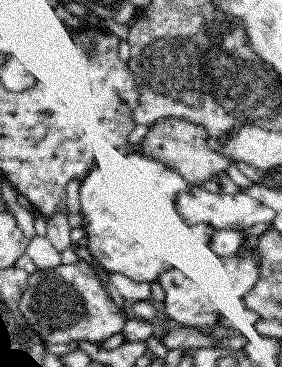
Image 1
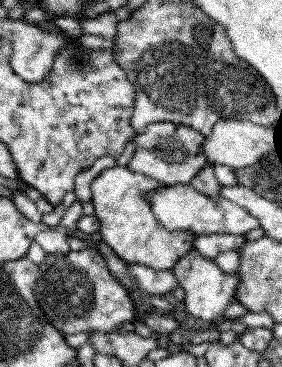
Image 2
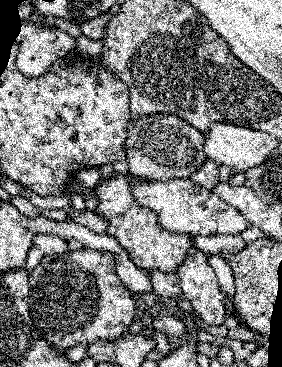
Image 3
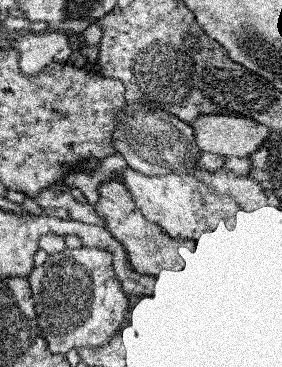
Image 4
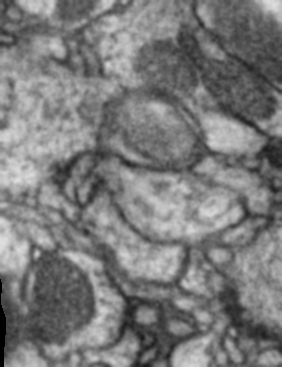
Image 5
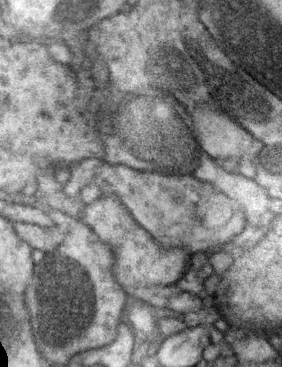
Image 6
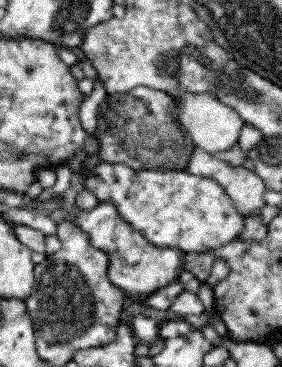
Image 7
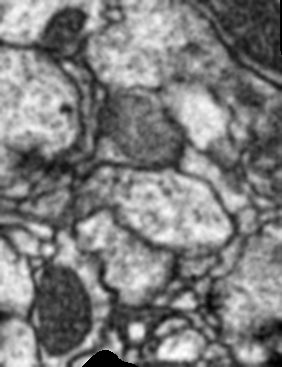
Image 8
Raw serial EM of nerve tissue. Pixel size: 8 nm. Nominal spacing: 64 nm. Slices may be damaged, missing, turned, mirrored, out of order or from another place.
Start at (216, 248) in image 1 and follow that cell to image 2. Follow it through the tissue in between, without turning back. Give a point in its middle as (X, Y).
(211, 246)

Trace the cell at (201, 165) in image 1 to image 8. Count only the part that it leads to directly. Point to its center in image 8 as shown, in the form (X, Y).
(130, 127)

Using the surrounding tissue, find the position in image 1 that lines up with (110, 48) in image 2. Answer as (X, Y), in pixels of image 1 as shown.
(118, 44)

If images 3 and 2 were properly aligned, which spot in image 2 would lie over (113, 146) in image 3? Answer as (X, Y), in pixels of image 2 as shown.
(112, 143)

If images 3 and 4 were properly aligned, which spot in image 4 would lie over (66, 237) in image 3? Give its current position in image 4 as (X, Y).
(69, 236)

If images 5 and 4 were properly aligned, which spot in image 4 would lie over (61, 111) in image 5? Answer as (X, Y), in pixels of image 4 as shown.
(60, 111)

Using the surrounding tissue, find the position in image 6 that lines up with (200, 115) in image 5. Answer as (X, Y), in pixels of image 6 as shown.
(199, 119)

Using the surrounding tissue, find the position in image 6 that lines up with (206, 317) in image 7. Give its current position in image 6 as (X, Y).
(205, 314)

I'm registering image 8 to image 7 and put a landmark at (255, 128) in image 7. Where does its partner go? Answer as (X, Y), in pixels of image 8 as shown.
(248, 131)

